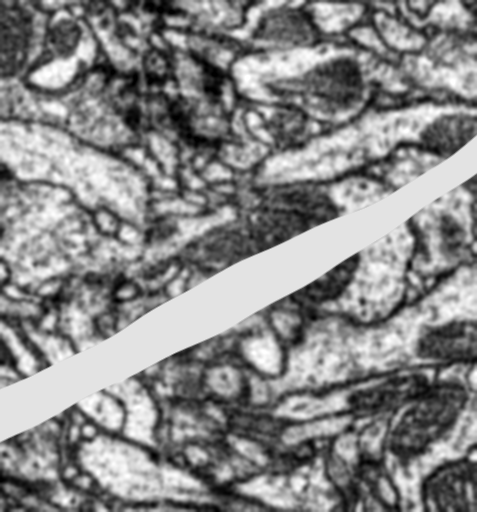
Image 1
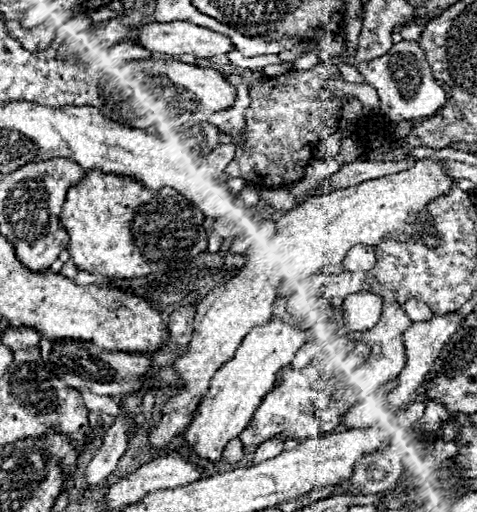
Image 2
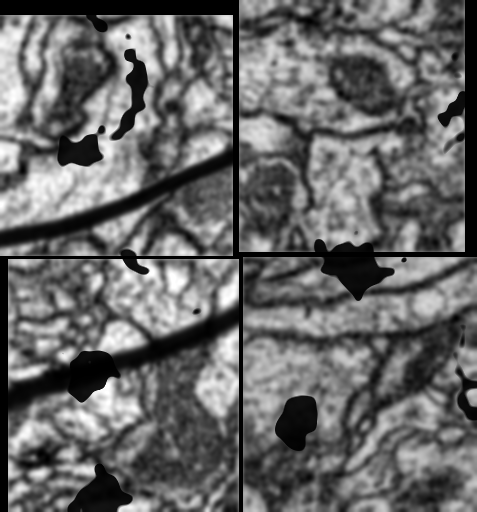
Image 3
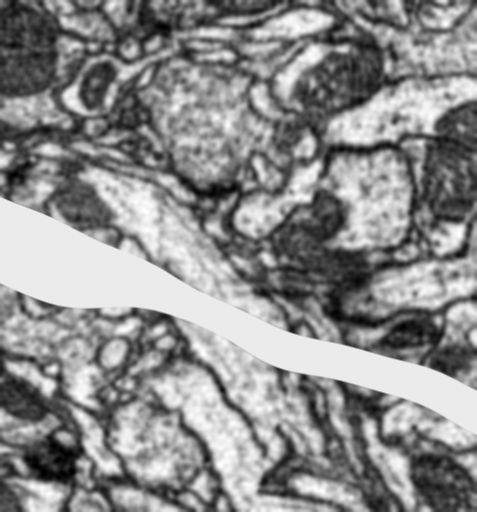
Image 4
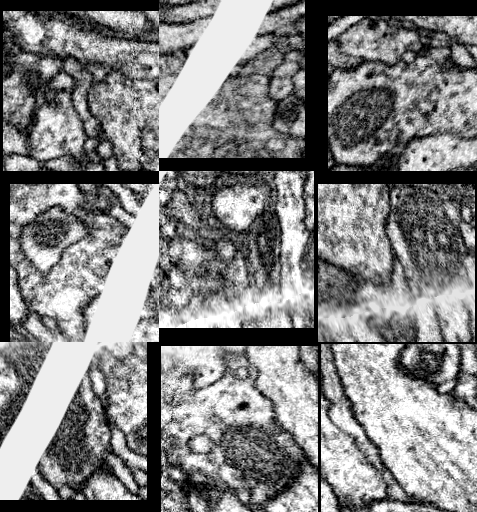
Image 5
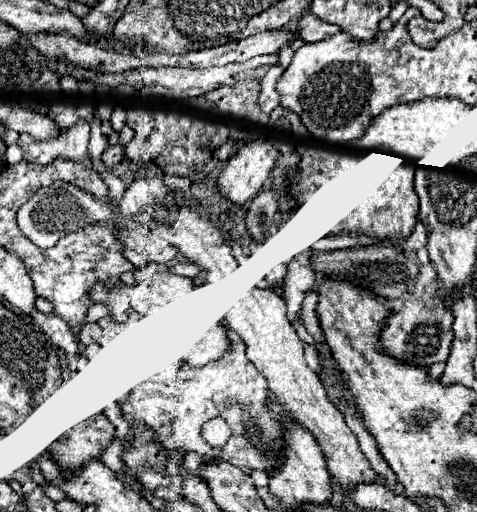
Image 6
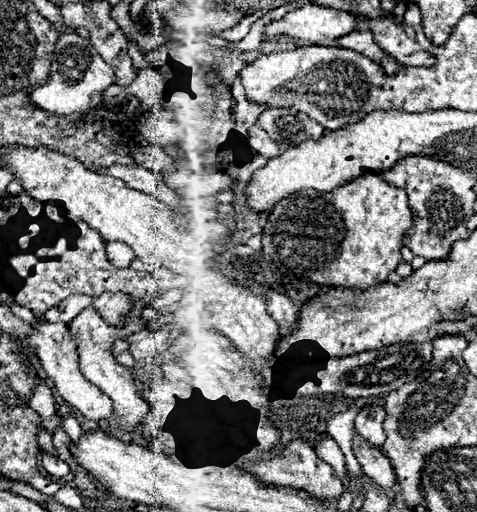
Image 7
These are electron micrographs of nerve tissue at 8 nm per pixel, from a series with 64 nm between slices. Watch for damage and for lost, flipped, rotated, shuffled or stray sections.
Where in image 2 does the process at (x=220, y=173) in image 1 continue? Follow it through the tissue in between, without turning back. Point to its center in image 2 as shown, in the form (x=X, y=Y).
(x=278, y=199)

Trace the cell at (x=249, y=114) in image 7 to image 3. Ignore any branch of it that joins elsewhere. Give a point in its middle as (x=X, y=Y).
(x=431, y=68)

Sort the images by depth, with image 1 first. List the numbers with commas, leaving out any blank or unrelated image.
1, 7, 2, 4, 6, 5, 3

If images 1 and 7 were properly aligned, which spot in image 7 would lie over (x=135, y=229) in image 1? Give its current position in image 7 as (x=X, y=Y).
(x=146, y=256)

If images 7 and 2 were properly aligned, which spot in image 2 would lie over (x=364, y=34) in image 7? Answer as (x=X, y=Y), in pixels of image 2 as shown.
(x=116, y=50)

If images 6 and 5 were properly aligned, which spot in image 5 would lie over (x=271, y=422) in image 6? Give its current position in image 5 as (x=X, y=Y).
(x=269, y=440)

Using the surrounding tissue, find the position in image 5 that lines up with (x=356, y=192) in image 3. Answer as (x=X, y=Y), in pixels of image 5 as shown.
(x=335, y=192)

